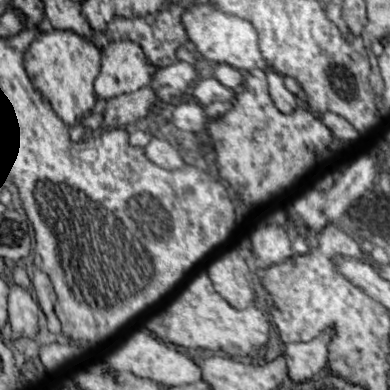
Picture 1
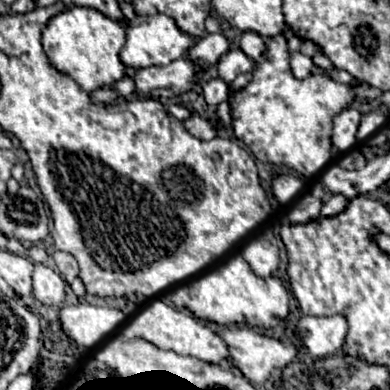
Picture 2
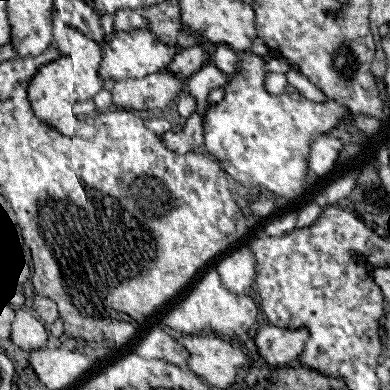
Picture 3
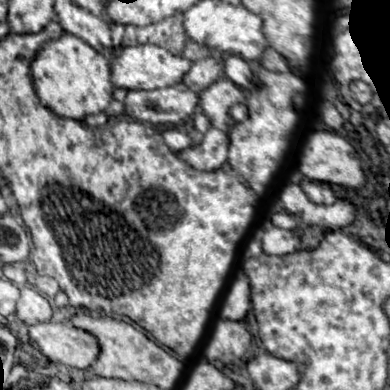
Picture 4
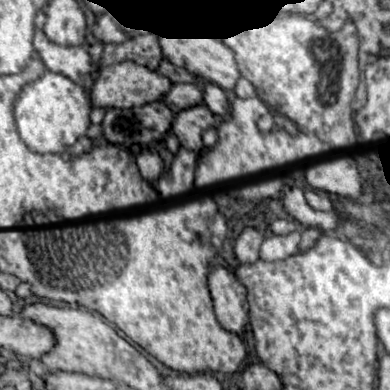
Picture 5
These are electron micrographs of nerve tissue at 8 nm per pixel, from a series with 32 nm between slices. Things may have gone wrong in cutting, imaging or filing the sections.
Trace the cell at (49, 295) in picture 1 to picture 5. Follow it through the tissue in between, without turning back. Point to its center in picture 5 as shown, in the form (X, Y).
(10, 283)

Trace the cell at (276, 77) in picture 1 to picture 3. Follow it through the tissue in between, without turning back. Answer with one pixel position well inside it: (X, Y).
(276, 83)

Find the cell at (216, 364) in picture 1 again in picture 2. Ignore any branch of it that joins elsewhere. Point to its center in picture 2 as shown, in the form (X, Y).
(255, 356)

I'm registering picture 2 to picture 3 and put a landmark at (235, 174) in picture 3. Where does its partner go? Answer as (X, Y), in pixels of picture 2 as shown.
(264, 159)

